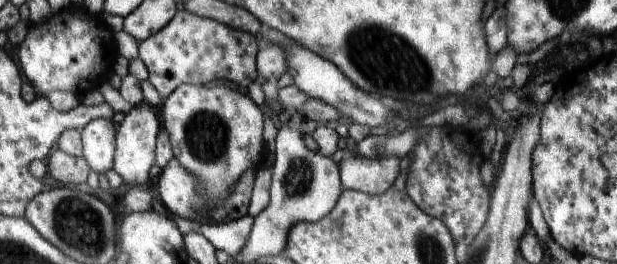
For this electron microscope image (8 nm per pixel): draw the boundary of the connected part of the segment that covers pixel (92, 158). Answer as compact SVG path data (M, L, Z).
M94 120L81 132L83 159L97 174L114 167L114 139L117 137L112 121Z

